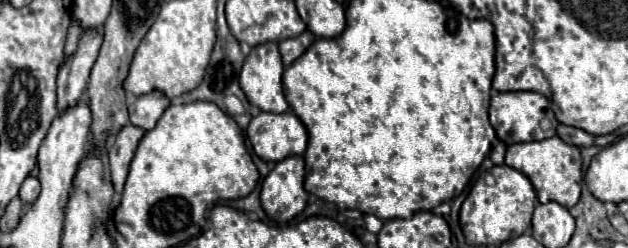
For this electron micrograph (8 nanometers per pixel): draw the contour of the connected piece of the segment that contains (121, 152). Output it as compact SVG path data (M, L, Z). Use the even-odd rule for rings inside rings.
M125 125L121 129L121 133L117 135L113 147L109 149L109 175L111 175L111 183L113 183L115 193L123 191L131 159L133 159L135 149L137 149L143 135L145 135L143 129L133 127L133 125Z

